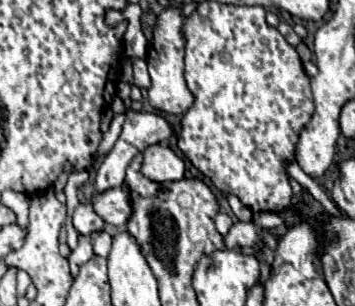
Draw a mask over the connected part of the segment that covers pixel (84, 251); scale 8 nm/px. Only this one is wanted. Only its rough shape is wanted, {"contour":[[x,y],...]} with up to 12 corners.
{"contour":[[79,235],[79,245],[69,255],[73,277],[93,257],[93,237]]}

